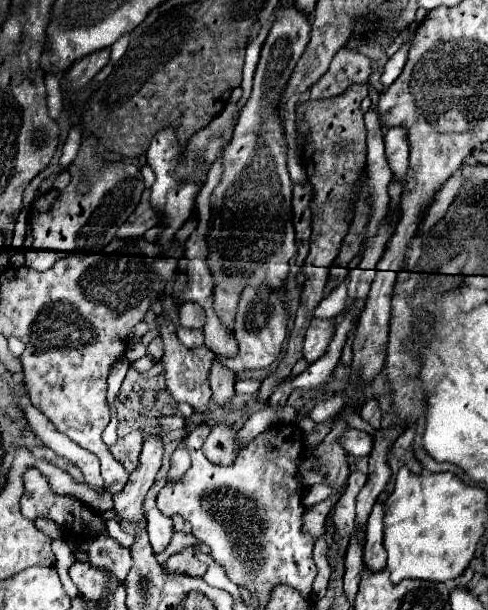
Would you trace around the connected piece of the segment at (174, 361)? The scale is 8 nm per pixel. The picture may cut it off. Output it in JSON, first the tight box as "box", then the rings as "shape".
{"box":[161,320,213,418],"shape":[[[161,320],[161,338],[163,338],[163,364],[165,364],[165,378],[167,378],[167,388],[171,392],[171,396],[179,402],[179,404],[191,404],[195,414],[199,414],[201,418],[207,416],[207,406],[212,396],[209,385],[209,366],[213,360],[213,352],[203,346],[203,348],[185,348],[183,344],[179,344],[173,326],[167,324],[165,320]]]}

